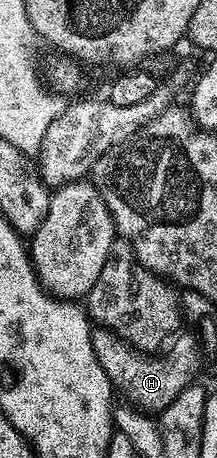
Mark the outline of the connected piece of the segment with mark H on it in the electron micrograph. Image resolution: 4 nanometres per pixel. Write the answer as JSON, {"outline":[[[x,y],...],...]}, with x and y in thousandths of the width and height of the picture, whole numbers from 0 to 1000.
{"outline":[[[433,712],[419,714],[415,727],[424,764],[442,764],[442,790],[479,799],[479,817],[498,817],[512,841],[558,862],[567,856],[585,865],[567,867],[636,897],[737,904],[793,882],[811,860],[829,860],[829,852],[899,836],[908,823],[894,819],[912,812],[912,786],[922,788],[922,745],[889,723],[857,723],[806,731],[793,749],[742,773],[645,769],[493,716]]]}

